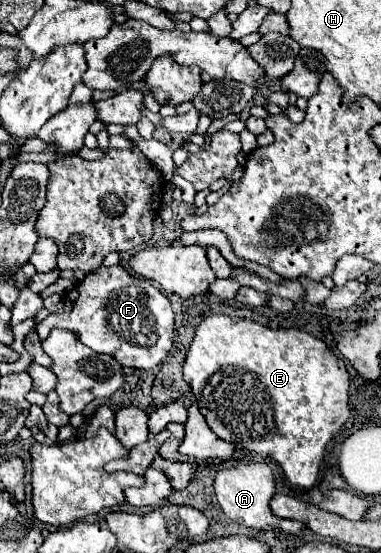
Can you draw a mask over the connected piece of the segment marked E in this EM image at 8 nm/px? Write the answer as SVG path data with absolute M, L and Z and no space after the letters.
M209 316L197 326L183 364L183 378L191 386L209 428L219 438L273 458L283 468L287 480L301 488L315 484L327 442L349 418L349 372L345 362L323 340L305 330L271 330L245 318Z

